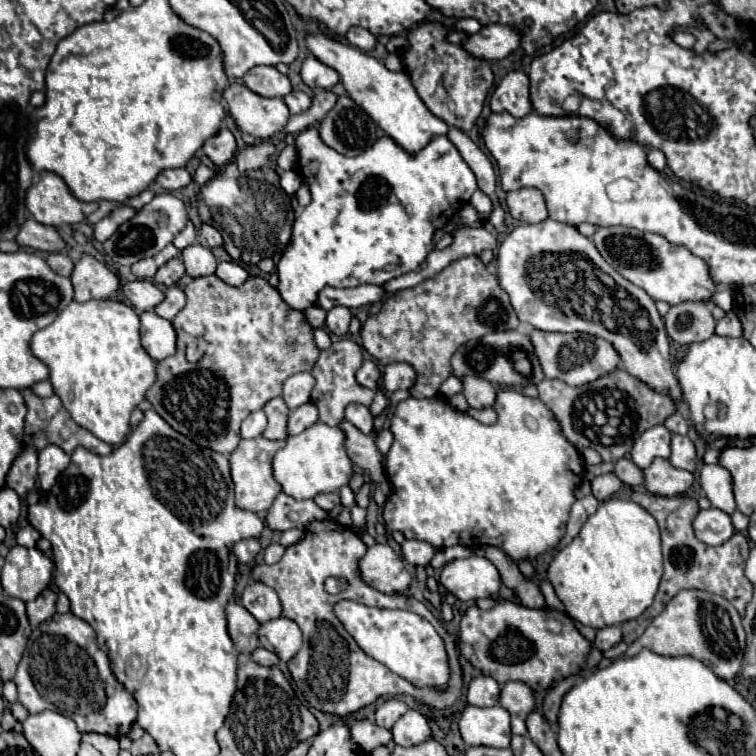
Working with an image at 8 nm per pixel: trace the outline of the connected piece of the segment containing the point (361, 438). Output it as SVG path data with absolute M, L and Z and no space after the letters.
M348 420L340 422L340 430L346 434L348 458L356 466L366 470L368 476L372 478L372 482L384 480L386 474L384 474L384 468L382 468L382 454L378 452L376 444L374 444L374 438L356 430L356 426L352 426Z

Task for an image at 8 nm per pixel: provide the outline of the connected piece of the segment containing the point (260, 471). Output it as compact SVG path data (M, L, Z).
M264 436L252 438L252 440L240 440L238 448L230 454L230 468L232 468L232 480L236 486L236 504L242 510L250 512L262 512L268 510L274 502L274 498L282 492L282 486L272 476L272 458L274 454L284 448L284 440L266 440Z

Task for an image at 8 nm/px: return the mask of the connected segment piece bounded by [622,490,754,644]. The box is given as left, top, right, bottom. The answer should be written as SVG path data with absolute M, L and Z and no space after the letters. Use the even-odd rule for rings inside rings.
M632 492L632 500L636 504L640 504L642 508L646 508L658 522L660 526L660 534L662 534L662 554L664 554L664 576L660 582L660 592L654 598L654 604L648 608L648 612L644 612L640 618L624 622L622 624L622 634L624 634L624 642L634 642L642 630L646 628L646 624L650 622L650 618L654 618L658 614L658 610L674 596L674 592L680 592L684 588L696 588L696 590L706 590L706 592L714 592L720 594L724 598L728 598L736 610L740 614L744 614L744 606L750 602L752 598L752 588L754 584L744 576L744 562L748 556L748 540L742 534L734 534L728 542L724 542L722 546L708 546L700 540L696 540L694 532L692 532L692 520L698 514L698 502L690 496L656 496L650 492Z

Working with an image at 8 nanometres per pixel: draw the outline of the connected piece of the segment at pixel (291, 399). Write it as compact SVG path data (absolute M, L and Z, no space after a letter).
M298 372L284 382L284 402L290 410L310 402L310 392L314 388L314 378L310 372Z

